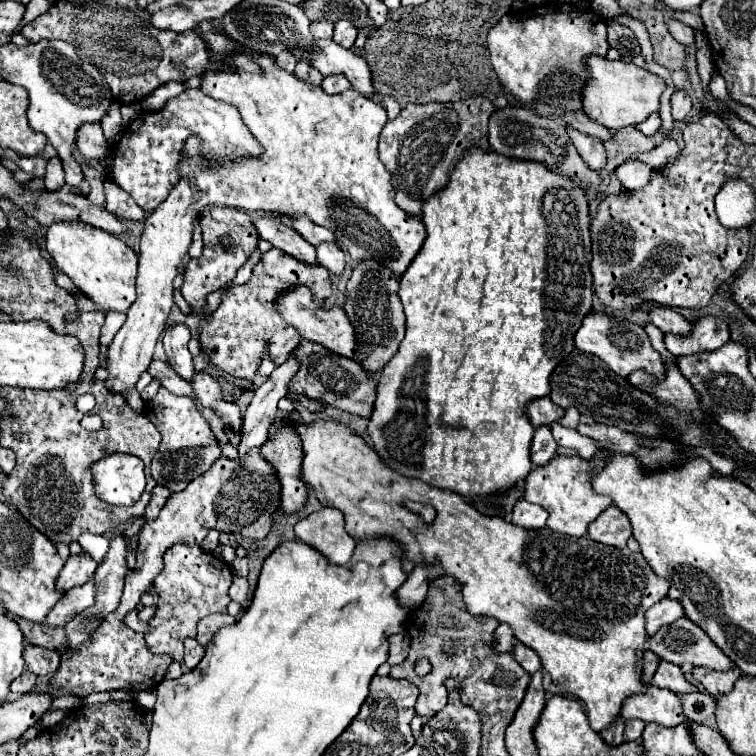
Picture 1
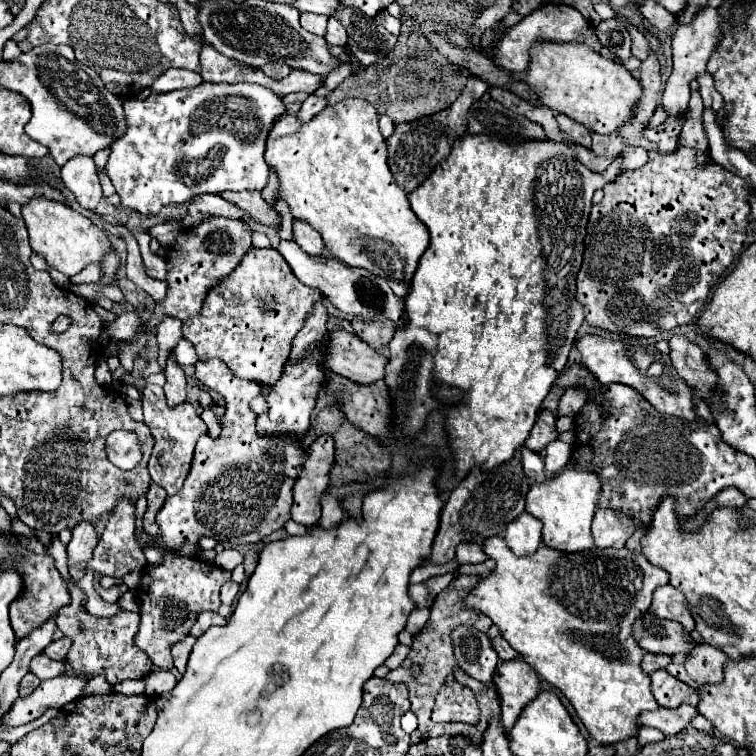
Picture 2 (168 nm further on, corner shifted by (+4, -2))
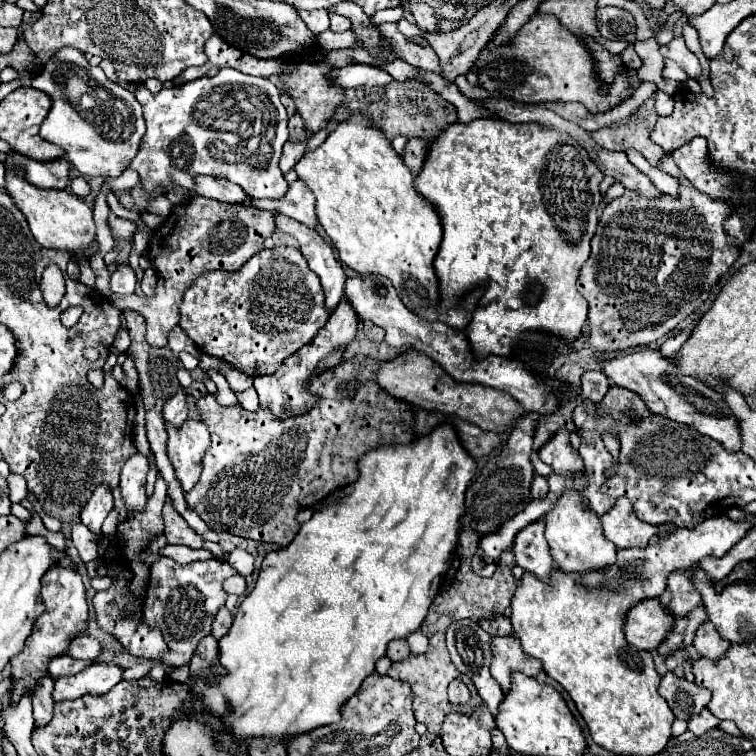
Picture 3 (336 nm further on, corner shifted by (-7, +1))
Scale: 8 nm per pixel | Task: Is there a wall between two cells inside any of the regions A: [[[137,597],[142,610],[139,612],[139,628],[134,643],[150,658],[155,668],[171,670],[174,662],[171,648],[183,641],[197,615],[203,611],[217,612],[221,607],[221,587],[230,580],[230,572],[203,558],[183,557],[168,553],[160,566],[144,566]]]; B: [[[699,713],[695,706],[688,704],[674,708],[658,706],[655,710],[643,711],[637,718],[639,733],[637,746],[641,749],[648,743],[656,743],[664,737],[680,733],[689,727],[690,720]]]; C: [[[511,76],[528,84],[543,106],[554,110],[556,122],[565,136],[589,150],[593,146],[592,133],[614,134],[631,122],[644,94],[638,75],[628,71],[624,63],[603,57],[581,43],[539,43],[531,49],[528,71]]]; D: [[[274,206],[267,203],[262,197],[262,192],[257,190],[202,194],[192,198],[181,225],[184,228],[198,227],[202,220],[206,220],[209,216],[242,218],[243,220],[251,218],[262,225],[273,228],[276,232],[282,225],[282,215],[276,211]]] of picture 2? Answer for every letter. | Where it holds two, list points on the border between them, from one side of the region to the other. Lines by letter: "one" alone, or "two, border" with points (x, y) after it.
A: one
B: two, border (639, 727), (653, 726), (666, 735)
C: two, border (555, 114), (560, 112), (569, 116), (573, 120), (580, 122), (591, 133)
D: two, border (218, 194), (237, 205), (249, 217)

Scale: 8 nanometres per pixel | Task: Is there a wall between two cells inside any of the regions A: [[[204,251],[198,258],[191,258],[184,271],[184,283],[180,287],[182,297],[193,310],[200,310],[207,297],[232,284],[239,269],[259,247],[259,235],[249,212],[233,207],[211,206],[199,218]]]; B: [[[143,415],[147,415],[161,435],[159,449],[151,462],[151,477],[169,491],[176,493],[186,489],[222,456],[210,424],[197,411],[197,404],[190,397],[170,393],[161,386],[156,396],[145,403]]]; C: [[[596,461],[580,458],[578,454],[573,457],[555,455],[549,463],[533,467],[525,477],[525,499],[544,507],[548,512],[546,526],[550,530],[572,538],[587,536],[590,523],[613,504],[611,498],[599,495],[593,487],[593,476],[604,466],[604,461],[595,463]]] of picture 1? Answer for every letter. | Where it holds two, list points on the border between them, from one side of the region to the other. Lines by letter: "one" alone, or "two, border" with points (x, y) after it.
A: one
B: one
C: one

